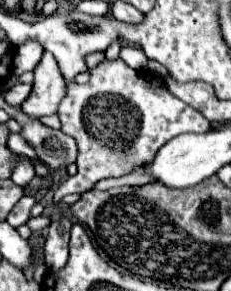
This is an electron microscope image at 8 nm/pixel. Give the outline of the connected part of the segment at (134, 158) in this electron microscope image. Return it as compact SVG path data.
M121 58L103 60L91 68L87 84L67 84L67 94L59 104L61 130L77 140L79 172L54 189L56 210L63 196L87 192L101 178L129 174L135 166L149 162L157 150L183 132L207 132L211 124L189 104L175 98L165 86L153 86L141 70L127 66Z

